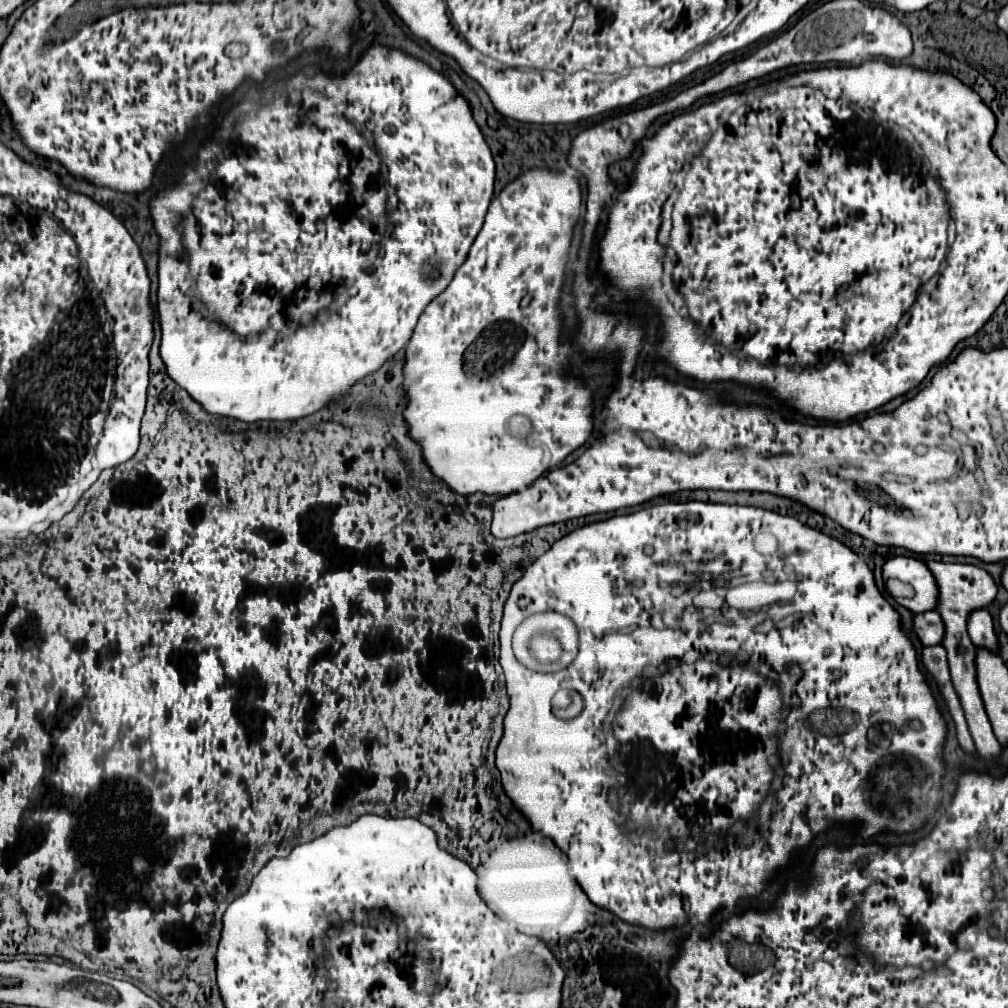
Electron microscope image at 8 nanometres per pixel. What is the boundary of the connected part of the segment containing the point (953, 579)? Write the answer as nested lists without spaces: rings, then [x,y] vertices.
[[[925,561],[925,565],[929,567],[929,571],[933,571],[937,589],[939,589],[939,599],[937,599],[937,613],[941,615],[943,623],[945,623],[945,641],[941,641],[941,645],[947,651],[947,661],[949,661],[949,671],[951,671],[951,681],[953,687],[959,695],[963,713],[965,713],[965,721],[969,727],[969,733],[975,741],[977,751],[983,757],[997,757],[1001,751],[1001,745],[997,741],[997,737],[993,735],[991,723],[987,719],[987,713],[983,709],[983,701],[979,695],[979,687],[975,681],[975,645],[971,643],[969,635],[967,635],[967,617],[973,609],[983,609],[987,607],[995,595],[997,595],[997,585],[991,579],[991,575],[987,571],[983,571],[977,565],[967,565],[967,563],[943,563],[943,561]]]

